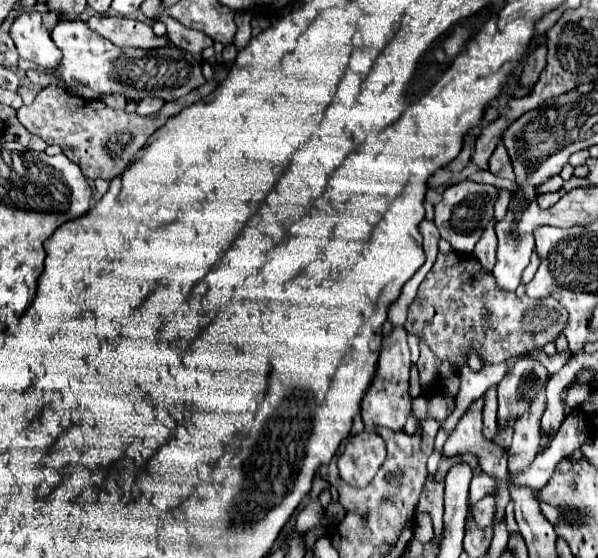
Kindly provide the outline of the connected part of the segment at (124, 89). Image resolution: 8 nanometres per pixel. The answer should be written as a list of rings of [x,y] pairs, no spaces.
[[[60,20],[50,36],[62,52],[60,68],[56,68],[52,74],[72,96],[102,100],[102,96],[108,94],[124,94],[130,102],[140,102],[144,96],[158,96],[166,102],[172,102],[206,82],[202,76],[200,60],[176,48],[174,44],[156,50],[120,48],[92,32],[84,20]]]

